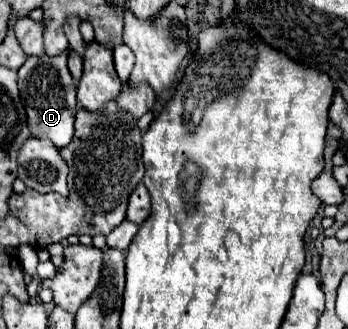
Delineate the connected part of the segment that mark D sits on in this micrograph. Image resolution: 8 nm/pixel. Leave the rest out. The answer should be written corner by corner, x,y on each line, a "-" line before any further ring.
66,53
48,57
28,57
18,69
18,89
26,109
26,119
32,137
50,139
58,149
66,147
74,135
74,117
76,117
76,81
68,73

